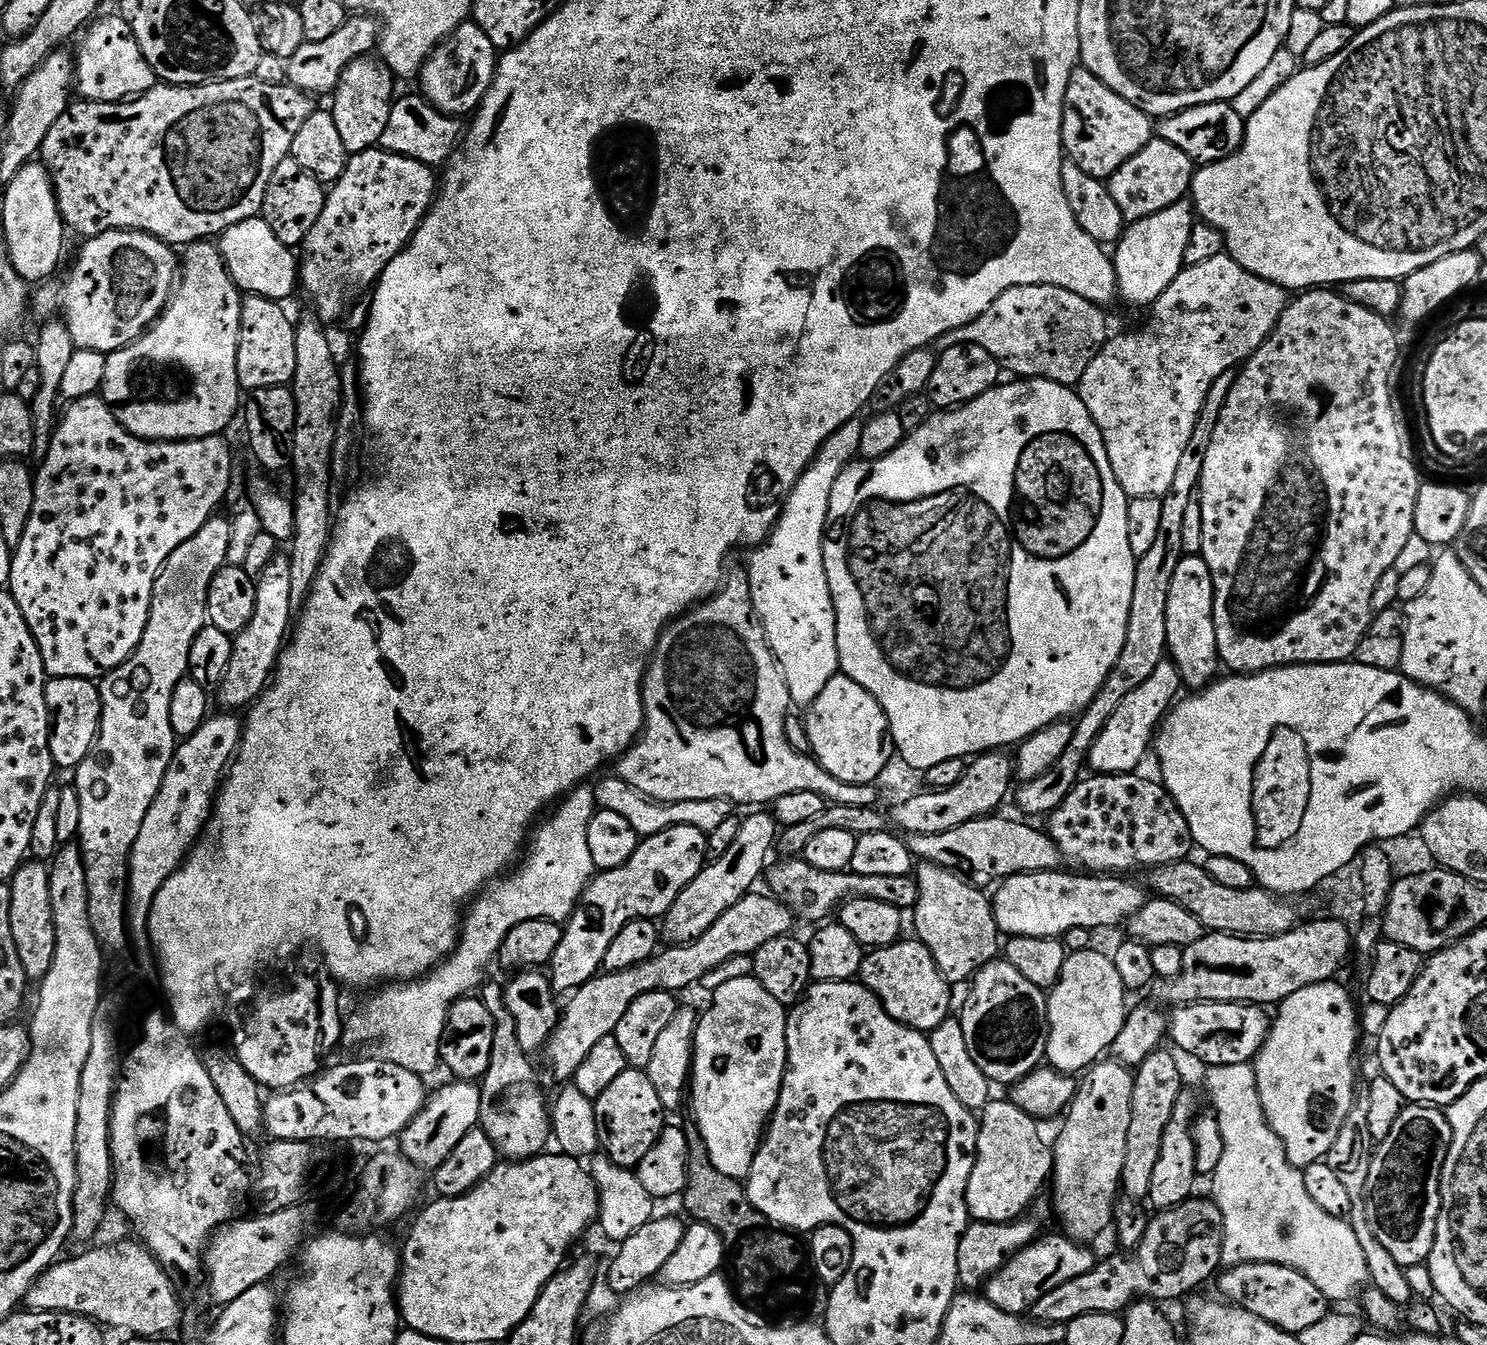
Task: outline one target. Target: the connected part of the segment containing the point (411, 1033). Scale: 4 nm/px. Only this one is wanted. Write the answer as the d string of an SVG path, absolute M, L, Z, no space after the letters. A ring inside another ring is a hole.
M588 786L573 788L559 801L556 810L557 812L544 825L541 823L531 833L526 855L519 867L507 878L495 881L491 887L481 891L471 901L462 920L460 943L456 945L455 952L427 976L415 982L396 982L391 986L381 987L377 991L380 992L377 996L370 997L349 1020L347 1017L343 1021L342 1040L345 1045L359 1044L361 1057L394 1062L394 1066L402 1066L421 1078L428 1078L435 1068L441 1067L440 1039L448 1021L448 1011L465 996L475 993L485 983L484 967L491 960L495 961L499 957L502 942L506 942L506 934L510 934L514 926L522 926L522 922L531 920L553 920L554 923L563 925L572 916L572 911L580 903L580 897L587 890L589 882L597 871L594 858L590 858L590 842L586 842L592 815L598 811L595 791Z

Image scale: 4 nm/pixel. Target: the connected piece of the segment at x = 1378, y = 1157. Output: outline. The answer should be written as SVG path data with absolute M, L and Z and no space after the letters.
M1408 1104L1402 1114L1398 1114L1398 1122L1394 1122L1394 1130L1390 1130L1390 1134L1386 1134L1384 1140L1379 1141L1375 1145L1372 1161L1370 1162L1370 1178L1368 1179L1368 1189L1364 1192L1362 1201L1364 1206L1364 1216L1368 1220L1370 1230L1374 1230L1374 1238L1379 1247L1384 1247L1384 1252L1396 1264L1401 1264L1401 1269L1408 1269L1416 1265L1423 1265L1428 1259L1428 1255L1434 1250L1434 1238L1436 1237L1436 1227L1438 1226L1438 1214L1442 1207L1442 1182L1440 1179L1445 1179L1446 1168L1444 1172L1444 1163L1448 1160L1448 1147L1452 1144L1452 1131L1454 1125L1447 1115L1441 1109L1427 1104Z

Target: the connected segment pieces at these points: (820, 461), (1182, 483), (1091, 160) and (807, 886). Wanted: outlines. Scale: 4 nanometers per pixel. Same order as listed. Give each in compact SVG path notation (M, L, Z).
M857 418L846 422L832 437L820 447L820 451L812 460L812 465L805 470L802 478L796 483L796 489L787 500L783 501L778 512L776 527L772 529L767 541L751 553L746 563L752 610L756 619L764 626L766 642L774 654L780 672L784 675L786 686L790 690L793 705L810 706L822 694L826 682L840 672L840 655L836 641L836 611L830 594L830 586L826 582L824 569L824 527L830 506L830 490L834 490L834 482L838 482L838 474L846 470L849 464L857 459L864 420Z
M1224 372L1222 378L1210 386L1210 394L1206 394L1206 402L1202 402L1202 414L1198 414L1198 423L1194 428L1194 433L1190 436L1190 443L1186 446L1186 451L1182 454L1181 461L1178 462L1177 473L1174 474L1174 483L1170 491L1162 498L1162 519L1158 530L1157 541L1154 542L1147 554L1139 557L1136 562L1136 577L1134 578L1134 602L1130 602L1130 622L1126 626L1126 646L1122 646L1122 654L1118 654L1118 662L1114 662L1114 670L1106 678L1102 690L1090 702L1090 706L1080 713L1074 724L1074 738L1070 738L1070 746L1066 746L1066 754L1046 770L1036 780L1029 780L1021 783L1015 789L1014 800L1016 804L1025 812L1023 815L1047 817L1074 790L1082 779L1088 763L1088 752L1094 746L1098 734L1110 722L1110 717L1114 715L1114 710L1133 690L1138 690L1150 674L1154 674L1154 669L1158 662L1166 658L1168 650L1168 639L1166 638L1166 598L1170 598L1170 578L1174 578L1174 570L1178 570L1180 557L1184 555L1182 542L1186 539L1184 526L1190 504L1194 502L1200 478L1202 465L1206 458L1206 452L1210 448L1210 439L1214 434L1214 427L1220 420L1222 406L1226 406L1226 398L1236 381L1236 372Z
M1078 66L1066 86L1062 138L1071 163L1086 174L1107 178L1154 139L1154 120L1106 87L1090 69Z
M784 858L779 861L781 864L773 863L771 867L767 869L766 872L766 881L768 880L768 888L767 891L770 893L776 901L779 902L779 904L784 904L786 907L791 910L793 917L799 918L800 916L804 920L820 920L816 922L824 922L829 919L828 916L837 911L839 909L840 905L844 903L846 900L851 900L857 896L865 896L866 898L870 898L871 900L877 900L878 902L886 902L886 906L894 906L895 908L901 909L901 910L912 910L915 909L916 903L918 902L918 886L916 885L915 879L913 879L912 876L899 876L898 878L889 878L889 877L881 877L881 876L858 876L853 874L851 871L846 872L827 872L826 870L814 870L814 866L810 866L807 864L806 861L803 860L803 858Z

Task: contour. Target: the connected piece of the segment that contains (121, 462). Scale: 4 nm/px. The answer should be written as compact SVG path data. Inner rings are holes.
M100 394L87 396L81 400L73 400L65 408L68 409L65 412L63 409L62 415L59 417L52 434L52 442L48 445L48 452L39 461L40 469L37 467L34 472L36 482L34 486L34 510L30 510L30 518L26 522L26 530L22 534L19 546L12 552L12 569L10 570L10 578L8 579L6 588L7 591L11 592L14 602L18 602L18 610L22 610L22 618L26 618L26 626L30 630L30 634L34 634L34 642L42 654L45 673L52 678L82 678L83 680L95 681L97 678L113 672L119 664L125 664L134 654L138 642L142 642L142 634L146 630L146 622L150 618L150 606L154 598L154 586L156 585L158 574L166 562L166 558L170 558L170 554L174 554L174 550L178 550L178 546L182 546L182 542L194 538L194 534L198 534L198 530L202 530L202 526L206 526L206 522L217 515L219 508L216 507L223 500L227 501L229 499L228 487L230 486L230 478L234 471L234 465L232 465L232 452L228 449L228 444L224 441L225 437L223 435L207 436L201 440L143 440L134 434L130 434L130 430L126 430L126 426L122 426L122 422L118 422L118 418L114 418L111 406L104 401L103 395Z

